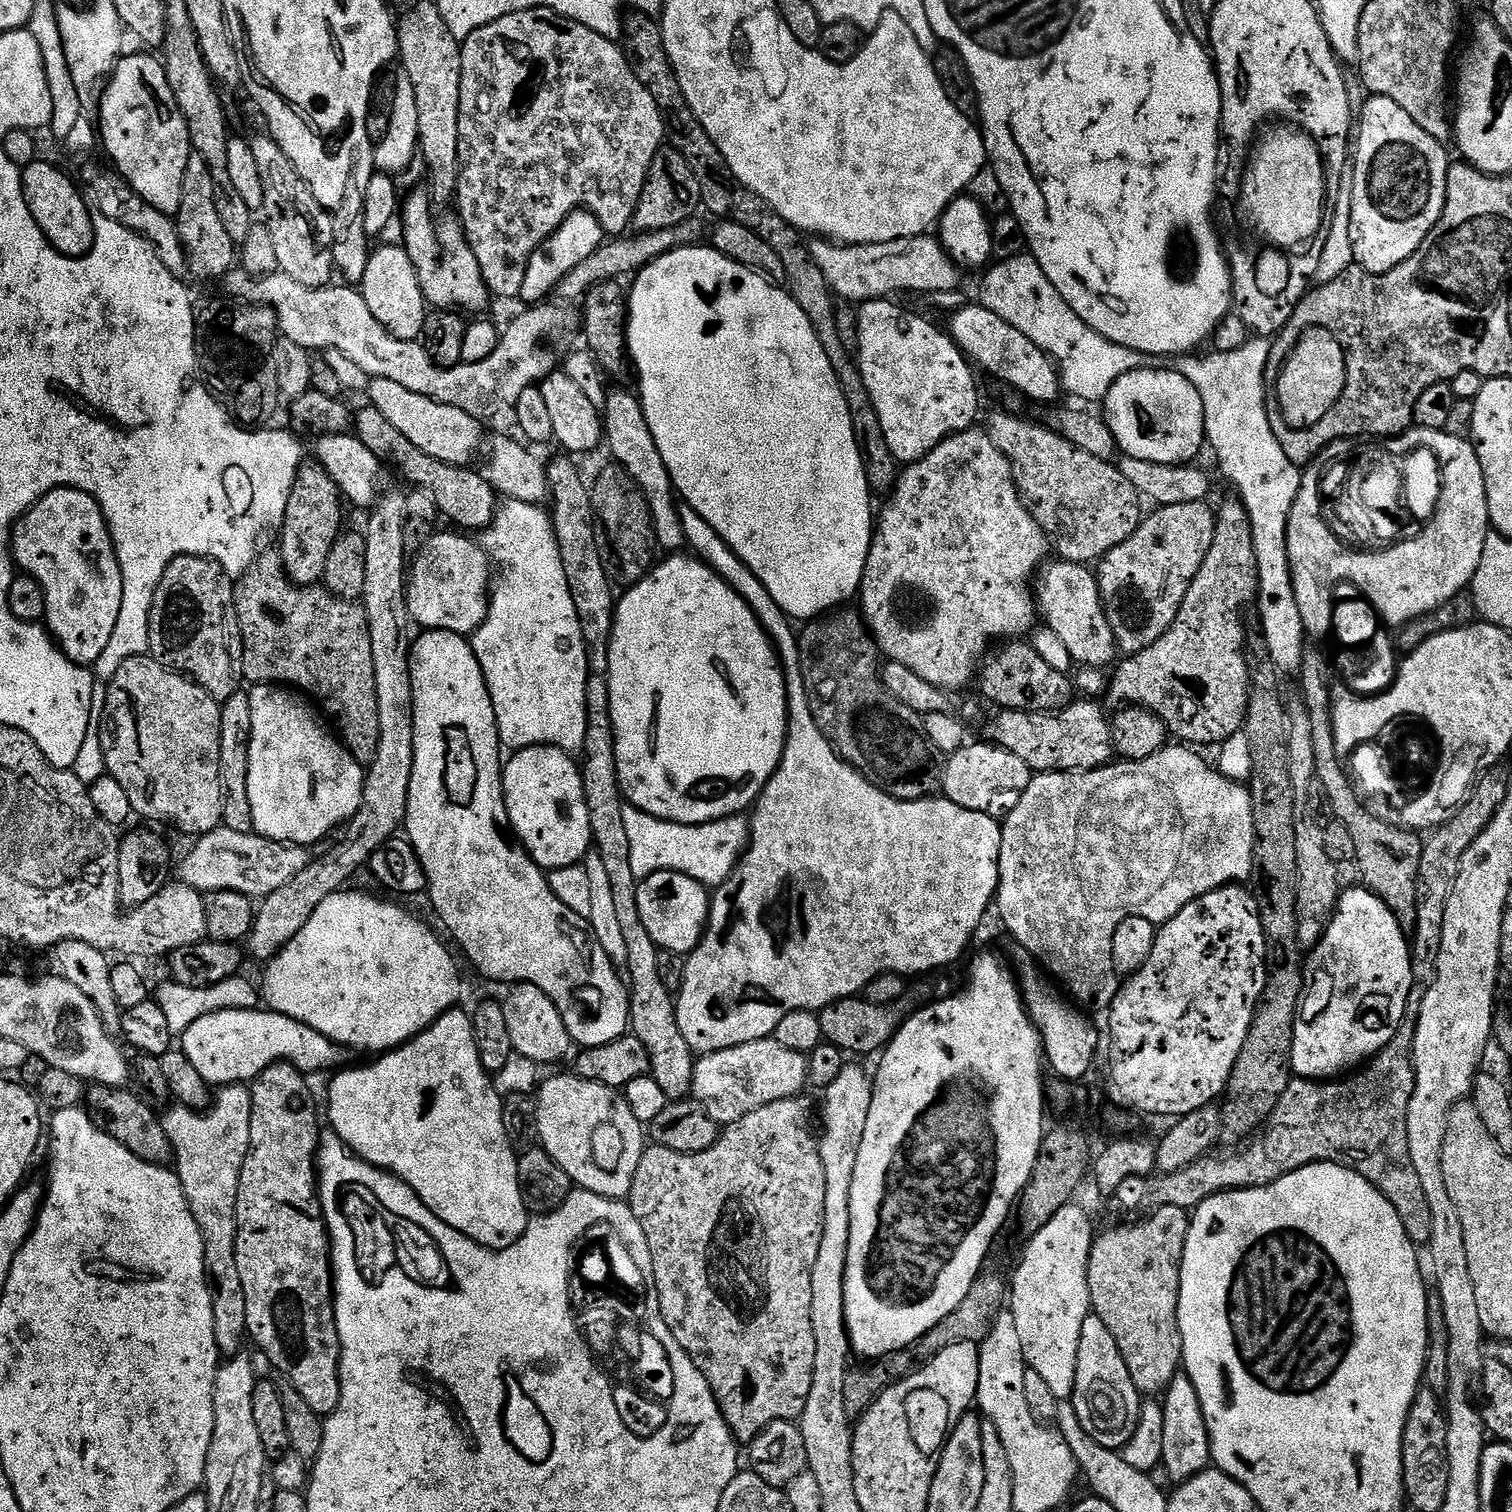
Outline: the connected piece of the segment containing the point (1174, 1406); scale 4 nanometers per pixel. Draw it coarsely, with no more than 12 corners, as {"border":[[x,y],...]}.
{"border":[[1198,1390],[1162,1394],[1162,1471],[1184,1484],[1212,1464]]}

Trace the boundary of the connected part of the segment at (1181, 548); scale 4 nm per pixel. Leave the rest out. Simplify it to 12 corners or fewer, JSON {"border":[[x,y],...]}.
{"border":[[1211,503],[1157,507],[1098,562],[1116,647],[1154,646],[1214,542]]}

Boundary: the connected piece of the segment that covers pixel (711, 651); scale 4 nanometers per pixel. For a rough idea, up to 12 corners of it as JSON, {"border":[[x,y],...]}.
{"border":[[672,554],[614,604],[620,795],[747,813],[788,740],[754,610]]}

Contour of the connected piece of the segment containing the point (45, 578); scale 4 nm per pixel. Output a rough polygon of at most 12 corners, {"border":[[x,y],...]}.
{"border":[[55,488],[12,530],[43,623],[95,666],[122,610],[98,502]]}

